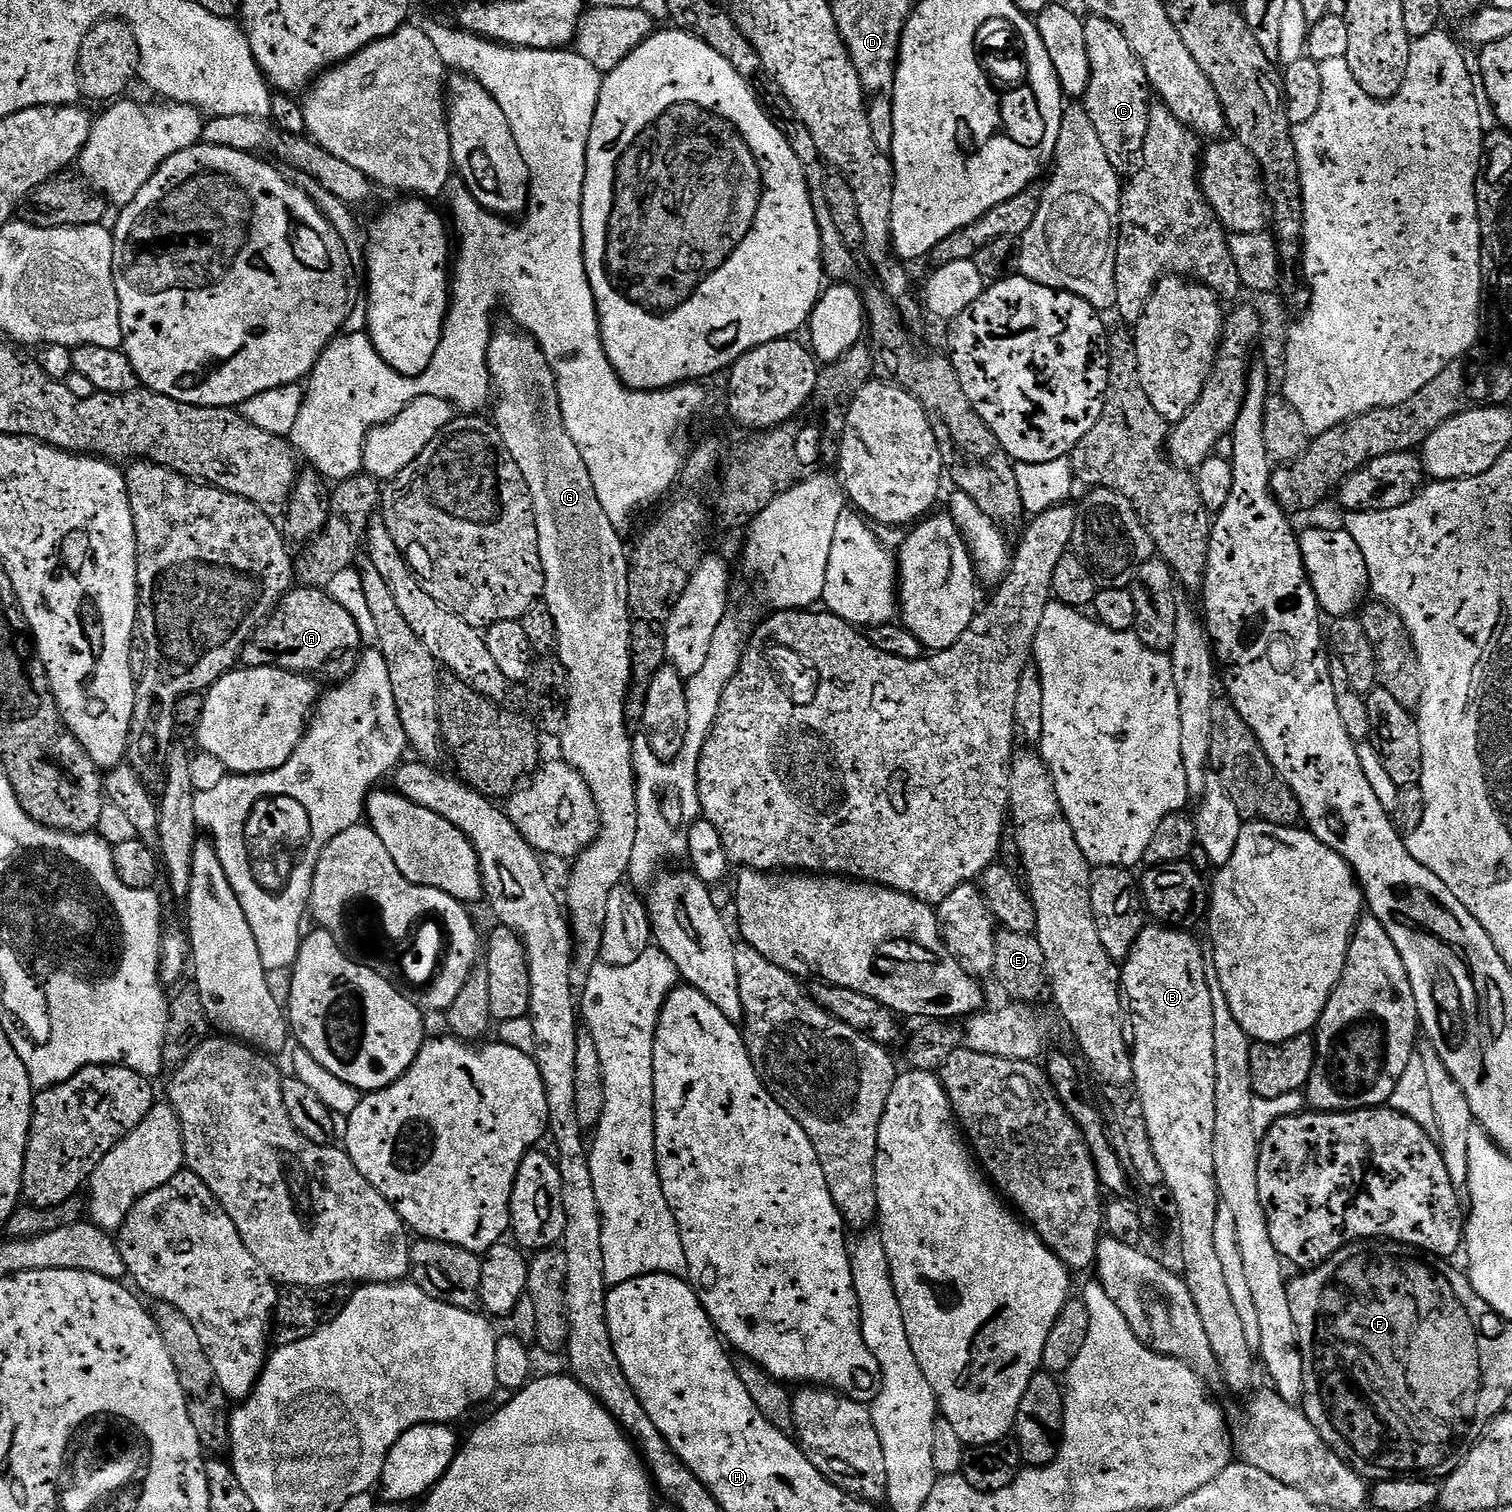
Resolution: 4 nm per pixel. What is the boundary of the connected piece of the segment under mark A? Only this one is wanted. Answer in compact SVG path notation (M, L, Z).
M296 586L280 597L272 615L248 639L239 663L246 668L281 668L317 681L341 682L355 670L362 653L358 626L323 588Z

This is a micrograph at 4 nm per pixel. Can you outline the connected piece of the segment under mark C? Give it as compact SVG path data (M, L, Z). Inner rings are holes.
M1089 15L1084 20L1084 34L1086 54L1090 58L1090 82L1082 103L1086 114L1090 114L1090 122L1094 122L1094 130L1106 150L1106 158L1110 158L1112 165L1120 170L1123 164L1130 163L1132 159L1135 161L1144 150L1150 107L1146 70L1138 54L1130 50L1126 34L1122 34L1114 22Z

